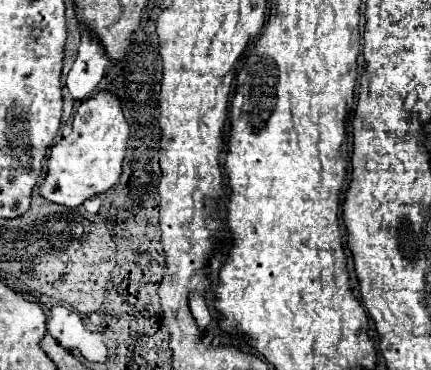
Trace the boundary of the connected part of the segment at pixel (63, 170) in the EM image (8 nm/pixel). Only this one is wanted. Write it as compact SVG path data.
M102 91L82 101L72 121L72 133L50 149L48 173L40 185L40 195L52 203L74 209L80 207L86 199L106 193L112 185L118 183L122 173L128 135L130 125L124 119L120 101L112 93Z

